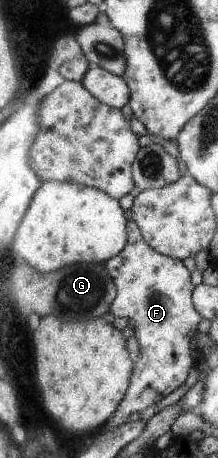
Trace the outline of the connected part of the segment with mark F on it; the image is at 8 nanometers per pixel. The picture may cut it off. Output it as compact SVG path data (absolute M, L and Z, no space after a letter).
M134 221L127 222L127 245L104 266L105 274L115 286L115 298L109 311L115 318L127 318L133 324L133 336L137 338L140 350L129 389L117 411L101 429L103 432L115 431L128 422L131 414L160 402L186 382L199 350L195 341L202 320L192 302L196 287L183 260L153 250Z

